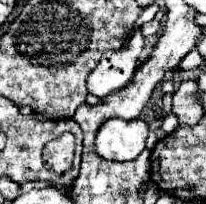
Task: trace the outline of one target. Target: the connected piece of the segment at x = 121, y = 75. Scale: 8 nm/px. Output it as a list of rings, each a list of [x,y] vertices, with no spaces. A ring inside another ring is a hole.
[[[140,30],[132,34],[126,42],[124,52],[106,52],[94,72],[88,76],[88,92],[94,96],[108,96],[132,82],[136,72],[136,62],[144,48],[144,36]]]

